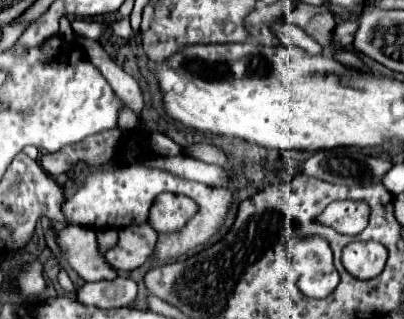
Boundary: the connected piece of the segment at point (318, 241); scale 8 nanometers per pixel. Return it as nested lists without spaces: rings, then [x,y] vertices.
[[[325,236],[297,238],[293,264],[299,274],[299,288],[305,296],[325,298],[339,284],[339,272],[333,264],[333,250]]]

